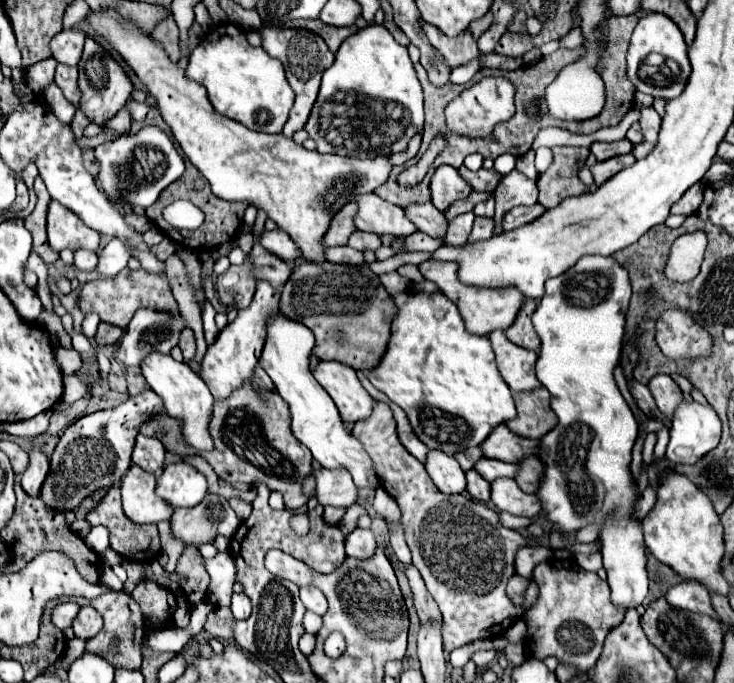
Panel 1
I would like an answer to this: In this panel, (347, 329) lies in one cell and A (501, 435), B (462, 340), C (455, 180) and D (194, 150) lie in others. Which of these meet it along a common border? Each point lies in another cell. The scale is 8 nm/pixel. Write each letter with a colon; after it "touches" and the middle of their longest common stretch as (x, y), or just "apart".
A: apart
B: touches (389, 336)
C: apart
D: touches (314, 260)

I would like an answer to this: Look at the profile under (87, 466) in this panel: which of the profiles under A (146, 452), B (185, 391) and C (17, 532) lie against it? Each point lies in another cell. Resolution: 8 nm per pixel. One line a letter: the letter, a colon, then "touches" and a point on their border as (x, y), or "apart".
A: touches (133, 448)
B: touches (158, 396)
C: touches (49, 507)

